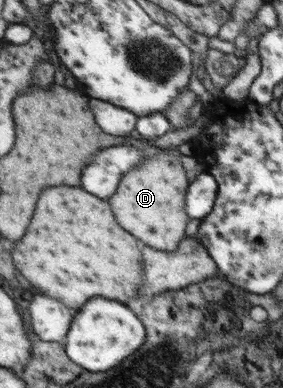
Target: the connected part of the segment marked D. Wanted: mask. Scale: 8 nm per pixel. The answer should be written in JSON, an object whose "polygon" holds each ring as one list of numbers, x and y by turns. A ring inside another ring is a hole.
{"polygon":[[154,149,155,153,122,176,117,192,108,198,108,202,114,208,114,214,118,214,118,222,122,222,124,230,130,230,130,234,142,238,146,246,171,251,177,248,188,222,184,200,189,184,180,160,168,149]]}

